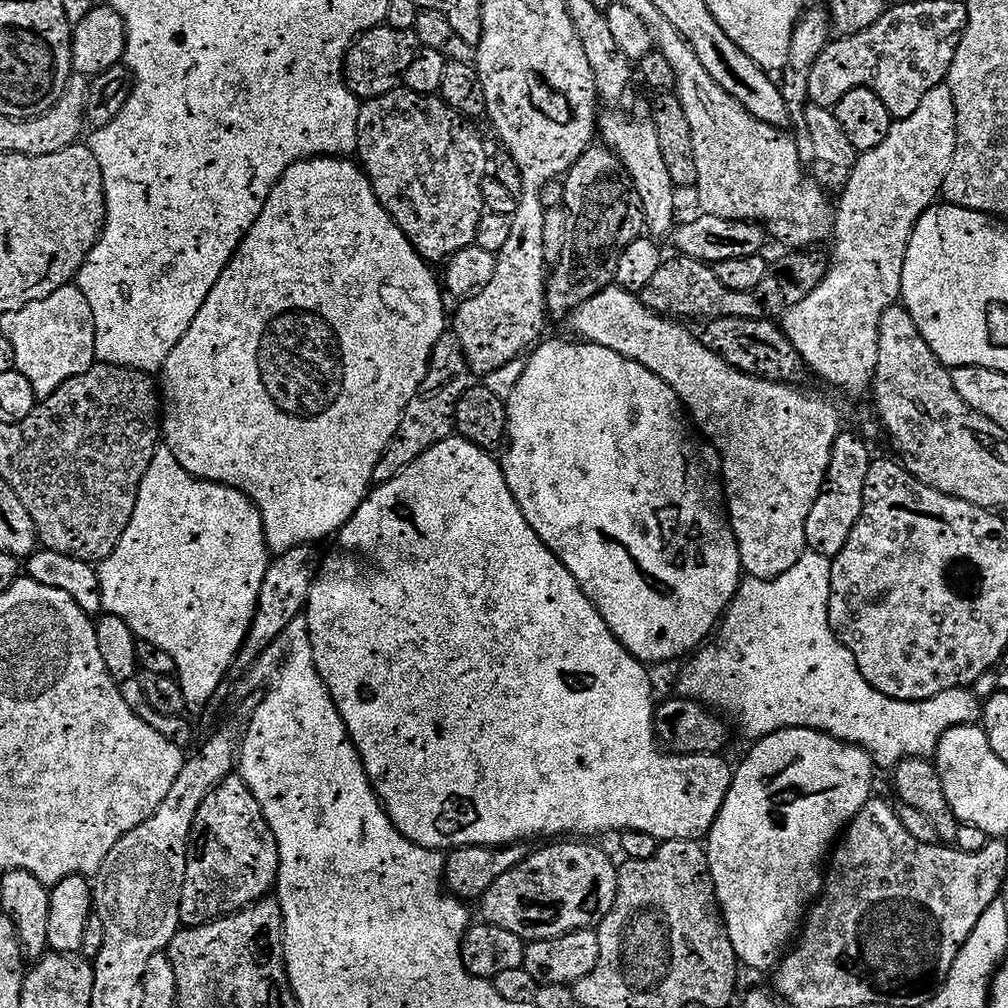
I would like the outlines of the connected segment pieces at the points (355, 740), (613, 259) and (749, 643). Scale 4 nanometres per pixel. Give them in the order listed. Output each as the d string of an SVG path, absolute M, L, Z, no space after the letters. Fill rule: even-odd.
M453 434L447 440L438 442L430 450L426 450L426 454L419 456L409 468L404 468L402 474L398 474L398 478L373 487L350 518L350 522L346 522L346 526L340 529L334 543L336 543L336 549L329 556L327 553L323 557L320 571L316 573L316 581L310 590L306 609L306 620L308 616L306 632L310 637L314 666L328 687L328 692L332 695L332 700L340 711L344 725L348 728L348 737L352 740L352 745L358 750L360 761L368 775L368 781L374 785L376 794L380 797L380 803L384 805L393 826L407 840L423 848L451 850L475 844L480 848L519 844L529 842L528 840L540 835L552 836L548 838L596 838L592 836L598 835L599 832L624 832L627 828L632 832L641 832L644 836L653 836L656 842L665 840L699 841L709 832L722 810L724 799L732 785L733 765L731 763L728 765L723 760L725 757L720 754L685 756L662 750L656 735L658 704L657 701L652 701L652 680L648 677L649 669L643 660L634 658L624 649L622 642L612 633L600 611L593 606L590 597L580 589L574 574L570 574L570 570L566 570L563 562L556 557L556 553L549 550L542 542L542 538L533 533L530 522L524 517L524 512L518 506L518 502L506 482L501 461L493 453L485 452L484 449L474 446L468 440L462 439L459 434Z
M593 146L584 151L575 166L563 177L564 200L580 204L576 225L571 225L564 241L564 249L555 261L546 280L546 290L560 288L560 272L572 272L574 280L582 284L582 292L598 294L613 287L618 274L618 262L630 246L641 239L645 231L642 198L626 170L626 166L607 146Z
M811 550L805 551L800 560L794 562L794 566L790 566L790 570L786 570L786 574L776 576L772 580L745 579L741 583L740 589L736 591L736 597L728 605L728 611L723 617L714 639L707 646L701 647L687 661L689 664L685 666L684 673L680 676L679 695L686 700L699 700L701 704L715 710L717 713L723 714L733 725L736 723L749 736L749 741L758 741L762 737L780 732L784 728L813 728L819 732L827 732L828 735L835 736L838 740L844 740L847 744L854 744L863 748L871 756L872 763L877 769L888 768L888 770L895 769L896 765L904 760L908 760L912 756L919 756L921 758L935 757L936 748L950 729L972 726L981 719L981 697L977 696L975 691L968 689L967 692L967 687L964 686L951 688L929 700L895 700L878 690L874 690L874 686L870 686L870 682L862 674L862 670L858 666L858 662L854 658L852 651L838 639L836 632L830 626L830 622L828 621L828 607L830 606L831 593L832 560Z

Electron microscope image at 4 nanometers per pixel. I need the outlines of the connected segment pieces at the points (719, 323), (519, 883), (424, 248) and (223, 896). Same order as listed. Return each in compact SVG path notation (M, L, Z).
M718 317L709 319L703 326L704 333L699 333L698 336L700 343L747 376L759 376L761 380L778 380L795 385L800 382L796 380L802 379L804 372L806 373L804 359L788 341L779 323L754 318Z
M552 842L549 848L540 848L537 852L533 851L526 859L514 866L514 870L510 870L506 874L502 874L502 878L498 878L498 882L494 882L494 886L490 886L490 890L486 890L486 894L479 901L478 907L482 915L483 923L493 924L502 930L510 930L510 934L518 934L518 938L522 938L526 942L534 940L549 940L550 938L558 938L567 932L577 932L583 928L595 929L604 920L606 914L610 914L610 910L616 901L616 873L617 865L612 864L612 860L600 848L595 848L592 842Z
M399 87L393 92L382 94L373 100L365 100L359 105L360 113L355 113L354 116L354 136L356 132L356 148L360 151L358 157L359 163L362 165L364 175L368 177L372 184L374 194L378 198L380 205L387 210L392 216L392 221L402 230L402 234L406 234L406 238L414 246L414 250L421 258L428 261L429 265L437 266L443 265L445 262L451 261L452 257L456 256L462 250L473 247L476 242L476 235L478 234L478 226L480 220L486 215L484 206L482 184L485 177L489 175L488 170L488 152L484 149L484 140L476 133L475 123L469 122L465 117L461 116L459 112L441 100L439 95L423 96L417 92L412 92L409 88Z
M229 774L217 783L216 788L202 802L192 827L192 839L188 850L186 878L182 886L180 922L183 927L197 928L221 916L241 912L257 900L265 899L276 887L276 876L280 873L280 855L274 834L254 798L239 774Z

